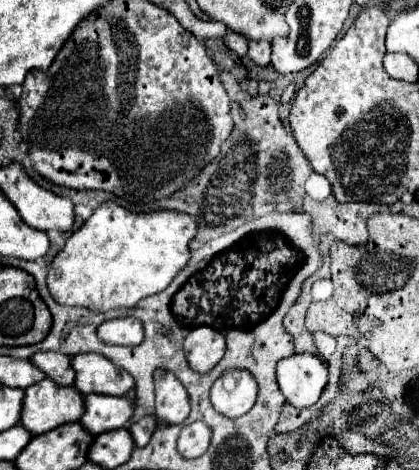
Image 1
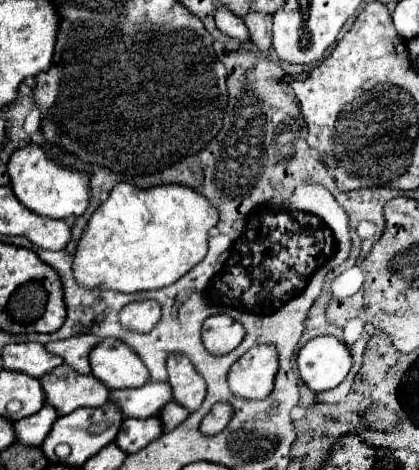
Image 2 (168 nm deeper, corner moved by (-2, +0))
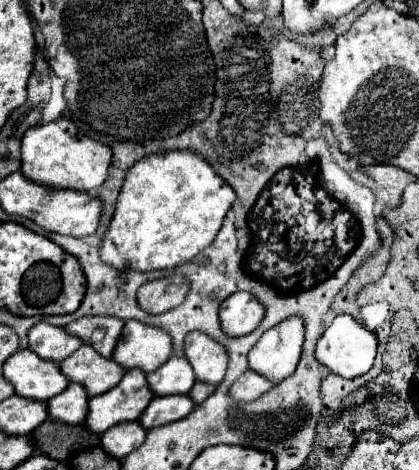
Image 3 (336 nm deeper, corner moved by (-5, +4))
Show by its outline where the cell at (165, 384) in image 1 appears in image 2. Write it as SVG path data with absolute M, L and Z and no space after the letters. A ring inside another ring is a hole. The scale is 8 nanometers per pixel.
M170 355L166 361L168 383L172 385L172 401L184 405L188 411L196 411L206 397L206 383L196 373L192 363L184 355Z

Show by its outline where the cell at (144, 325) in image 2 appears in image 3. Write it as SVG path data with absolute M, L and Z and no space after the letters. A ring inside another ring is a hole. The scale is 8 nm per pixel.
M181 273L147 281L137 291L137 301L147 313L165 313L181 305L187 297L189 281Z

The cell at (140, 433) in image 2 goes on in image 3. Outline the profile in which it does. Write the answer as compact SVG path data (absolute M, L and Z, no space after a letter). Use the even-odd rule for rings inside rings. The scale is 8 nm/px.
M171 395L171 397L155 397L151 405L141 415L141 425L145 429L159 427L171 423L175 419L187 417L195 409L195 403L189 395Z

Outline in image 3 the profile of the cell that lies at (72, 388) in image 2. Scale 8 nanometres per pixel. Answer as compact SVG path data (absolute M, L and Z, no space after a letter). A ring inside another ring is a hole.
M81 345L71 357L61 361L59 367L69 381L83 383L89 397L107 393L125 375L125 369L117 361L101 357L91 345Z

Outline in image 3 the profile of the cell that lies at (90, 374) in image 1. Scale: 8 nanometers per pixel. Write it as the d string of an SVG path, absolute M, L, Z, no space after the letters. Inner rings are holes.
M131 319L125 323L113 359L125 369L139 367L145 373L153 373L171 357L171 351L171 337L165 329L143 325L141 321Z

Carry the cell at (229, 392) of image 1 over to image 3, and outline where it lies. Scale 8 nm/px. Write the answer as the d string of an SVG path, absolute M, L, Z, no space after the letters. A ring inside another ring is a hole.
M291 315L263 333L249 353L249 369L265 375L273 383L289 377L301 359L305 325L299 315Z

